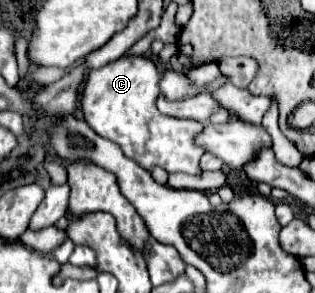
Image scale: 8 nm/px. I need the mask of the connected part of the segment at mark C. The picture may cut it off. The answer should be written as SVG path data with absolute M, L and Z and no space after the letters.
M124 56L100 70L88 72L80 104L84 120L96 134L116 142L144 170L160 166L166 172L198 174L204 148L196 144L196 136L204 126L196 120L178 120L158 112L158 80L156 66L144 56Z

